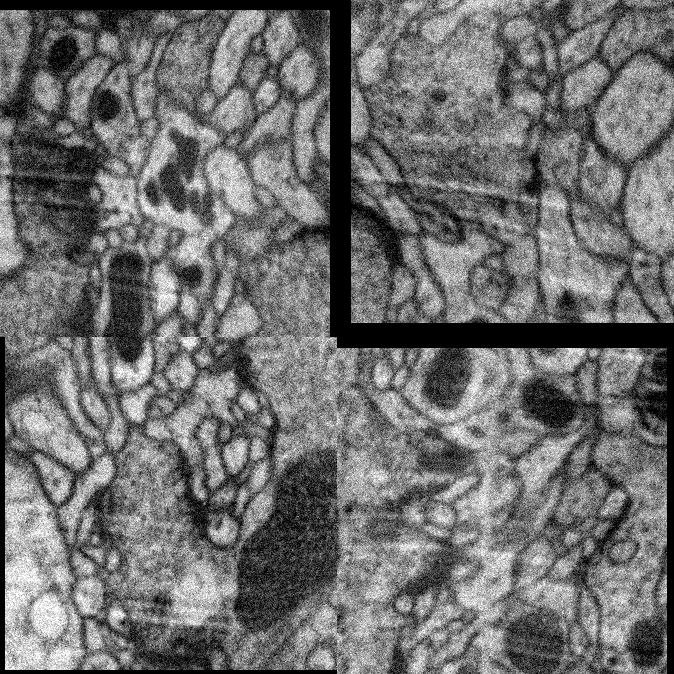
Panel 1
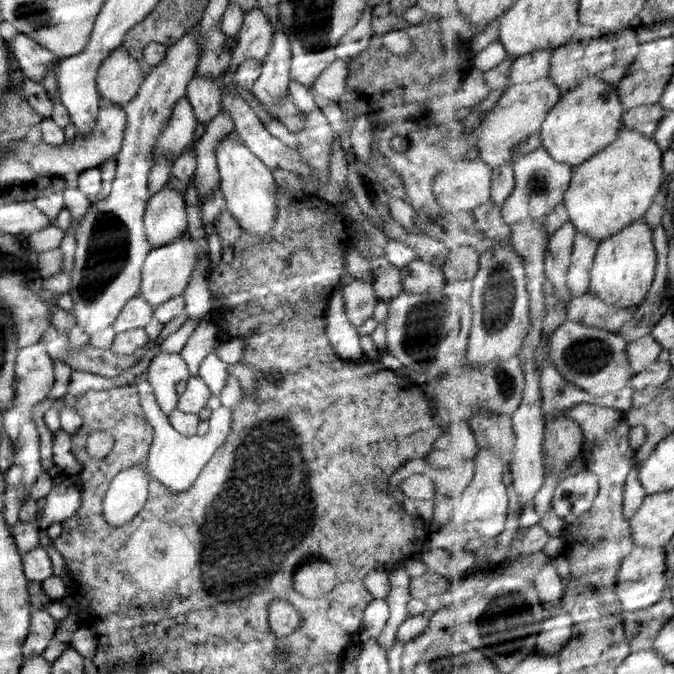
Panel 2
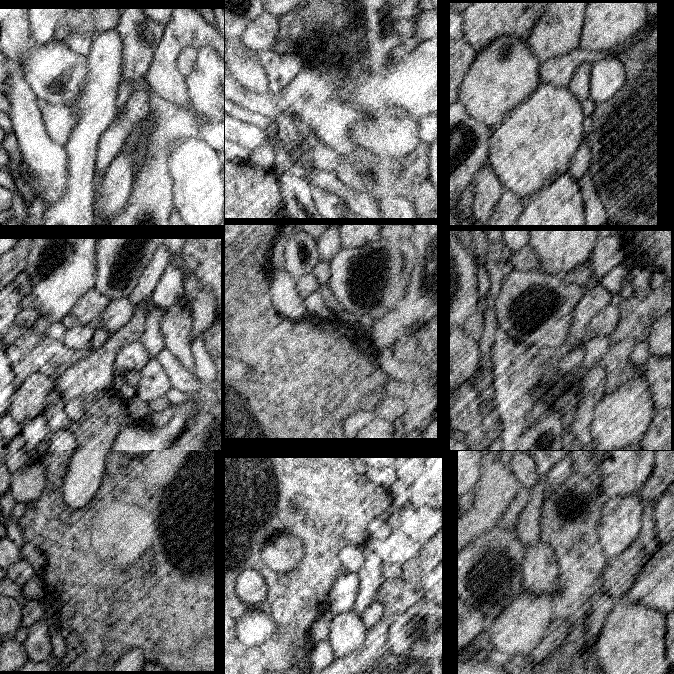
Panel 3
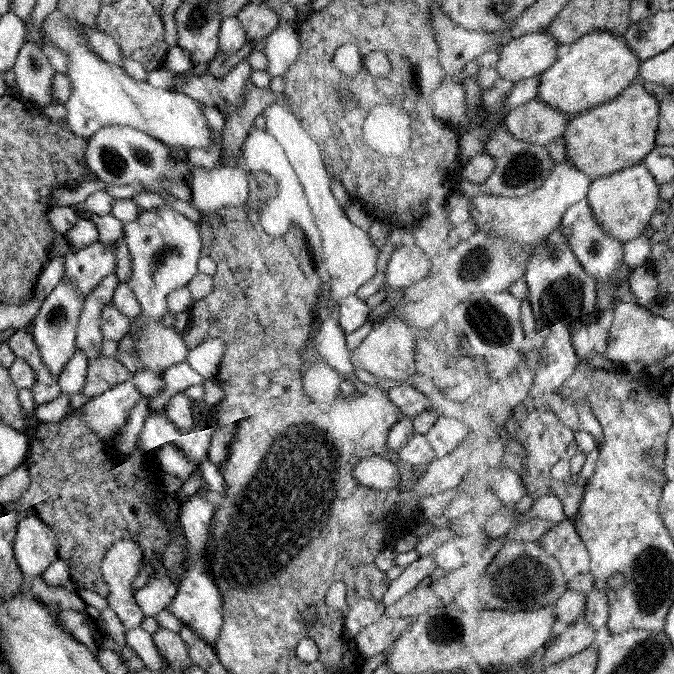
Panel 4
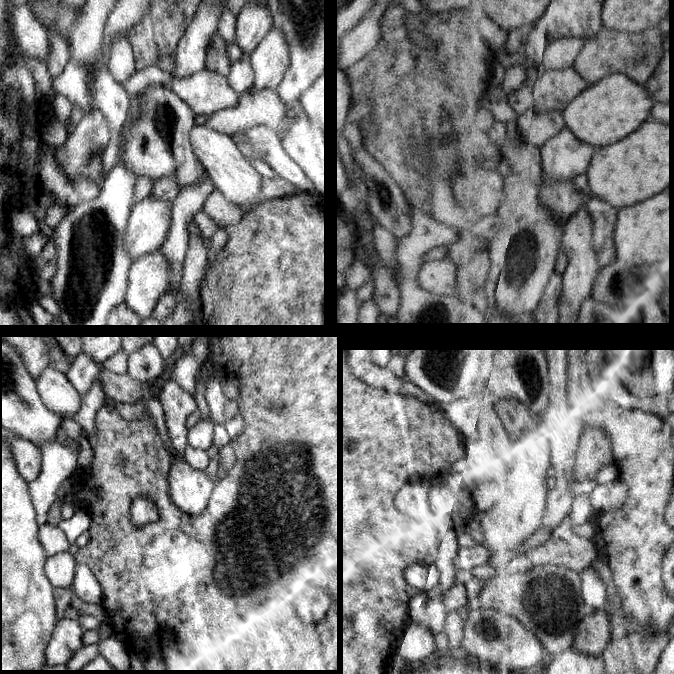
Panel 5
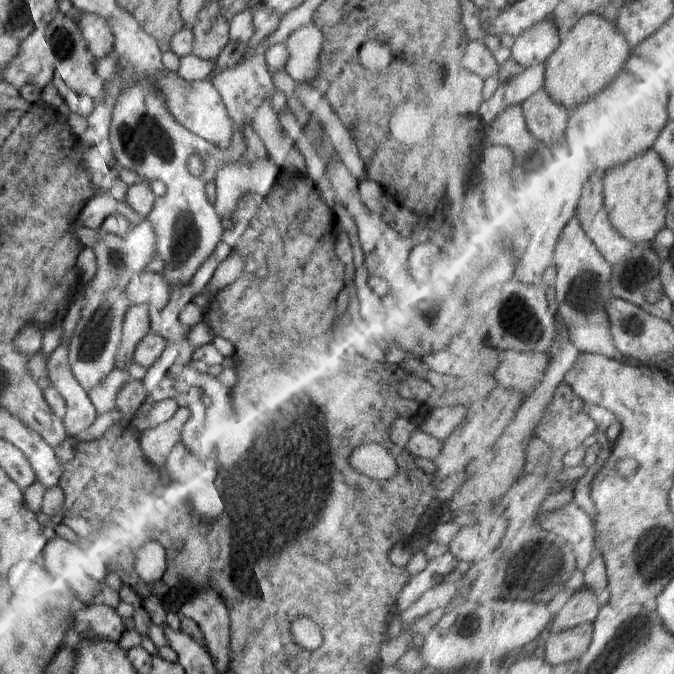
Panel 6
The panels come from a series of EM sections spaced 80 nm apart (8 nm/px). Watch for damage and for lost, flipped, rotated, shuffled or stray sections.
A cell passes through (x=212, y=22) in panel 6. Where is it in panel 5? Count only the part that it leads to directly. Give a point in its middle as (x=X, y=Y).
(x=205, y=93)

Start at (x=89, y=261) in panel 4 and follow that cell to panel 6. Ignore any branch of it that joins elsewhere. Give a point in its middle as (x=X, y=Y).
(x=138, y=247)

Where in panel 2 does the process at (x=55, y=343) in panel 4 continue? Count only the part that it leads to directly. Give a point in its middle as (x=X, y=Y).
(x=111, y=241)

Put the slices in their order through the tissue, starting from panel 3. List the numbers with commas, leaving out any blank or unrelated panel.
3, 2, 5, 1, 6, 4

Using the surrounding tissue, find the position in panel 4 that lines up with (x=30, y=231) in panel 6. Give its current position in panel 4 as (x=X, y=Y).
(x=0, y=215)

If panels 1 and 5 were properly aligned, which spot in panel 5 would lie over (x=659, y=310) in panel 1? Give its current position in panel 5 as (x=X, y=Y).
(x=608, y=245)

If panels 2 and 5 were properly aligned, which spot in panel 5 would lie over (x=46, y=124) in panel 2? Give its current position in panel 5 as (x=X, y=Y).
(x=51, y=120)

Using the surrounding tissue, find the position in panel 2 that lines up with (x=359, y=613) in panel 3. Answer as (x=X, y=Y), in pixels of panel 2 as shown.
(x=386, y=644)

